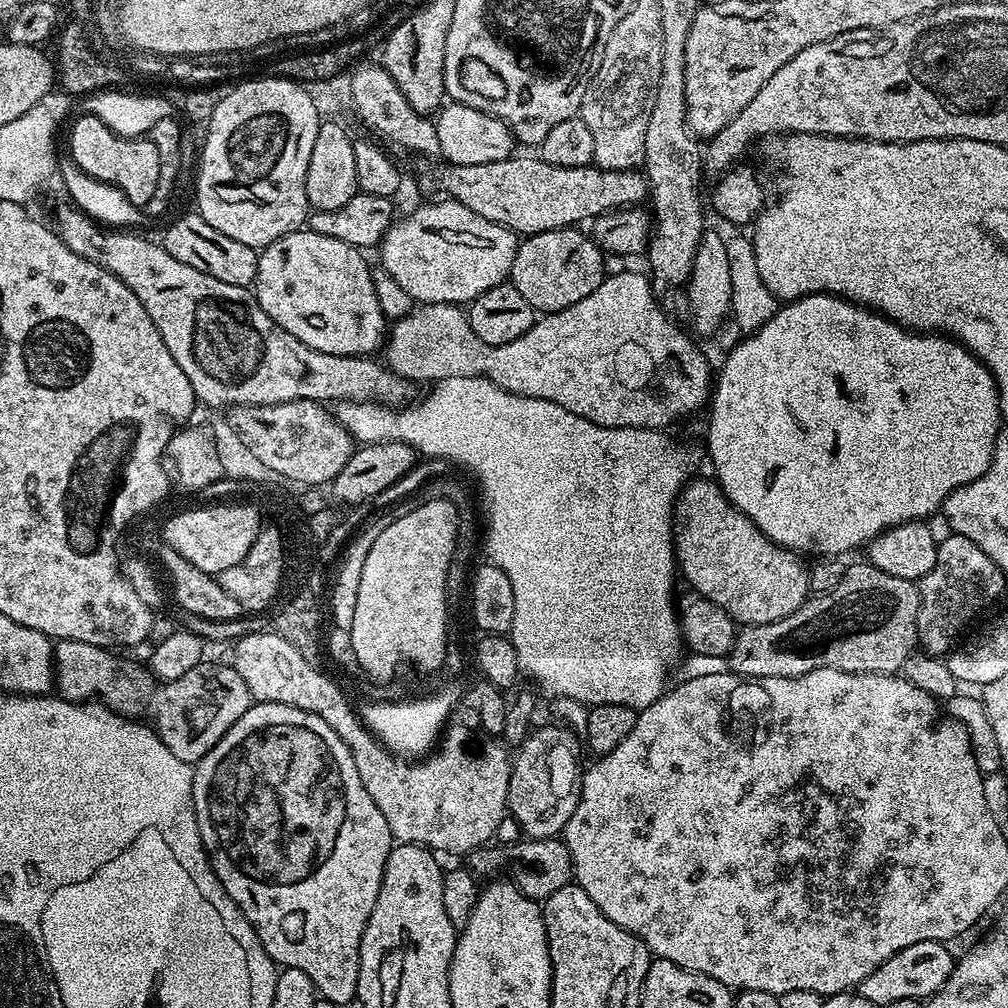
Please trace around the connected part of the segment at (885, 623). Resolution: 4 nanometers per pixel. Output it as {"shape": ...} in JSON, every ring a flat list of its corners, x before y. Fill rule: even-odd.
{"shape":[[848,564,842,582,834,590,809,595,794,614,778,618,778,622,745,624,737,631,732,651,728,653,731,671,741,678,754,676,801,676,819,668,837,668,843,672,886,672,901,671,906,658,917,645,916,622,920,605,919,587,906,578,894,578,886,570,878,570,872,564]]}

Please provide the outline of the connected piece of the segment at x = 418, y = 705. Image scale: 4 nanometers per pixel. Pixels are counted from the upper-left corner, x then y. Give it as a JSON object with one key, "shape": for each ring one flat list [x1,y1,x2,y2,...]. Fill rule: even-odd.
{"shape":[[444,682,436,692,424,698,404,702,370,702,364,709,359,709,358,715,377,740,391,752,404,758,420,758,433,751,447,725,450,712,459,707,465,689,465,683]]}

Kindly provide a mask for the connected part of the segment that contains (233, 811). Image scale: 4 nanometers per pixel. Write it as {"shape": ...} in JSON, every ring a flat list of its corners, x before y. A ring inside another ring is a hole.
{"shape":[[253,703,246,714,242,714,242,718,238,718,238,722,234,722,234,726,226,730,223,738,201,760,196,761,192,773,192,797,198,834,202,838,208,861,212,863,214,874,258,934,268,957,284,968,302,970,306,978,314,982,317,993,323,999,338,1006,353,1003,358,986,362,934,366,930,370,910,374,910,386,858,393,850,394,841,390,826,386,826,386,818,382,818,382,810,374,806,374,798,366,794,366,786,362,786,362,778,358,778,358,766,354,766,354,758,346,742,342,742,342,738,338,738,338,734,334,734,334,730,330,730,330,726,326,726,326,722,318,718,318,714,310,714,306,710,285,704]]}

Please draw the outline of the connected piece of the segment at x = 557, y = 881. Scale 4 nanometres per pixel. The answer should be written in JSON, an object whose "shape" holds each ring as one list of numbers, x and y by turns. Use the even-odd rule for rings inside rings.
{"shape":[[521,838,521,840,519,840,519,842,516,844,507,845,507,847,503,849,504,853,502,853,501,856,499,852,499,850,501,851,501,849,499,847,496,847,497,849,492,847,493,846,485,846,483,848,477,848,476,851,474,852,467,853,467,856,466,856,466,860,468,860,466,861,467,867,471,869,471,871,475,873,477,877,483,878,483,876,488,876,488,875,489,875,488,877,491,877,493,874,496,874,496,873,491,874,491,872,496,872,499,870,500,860,501,860,502,863,508,864,509,874,507,873,507,875,510,877,511,883,516,885,516,888,519,892,521,892,522,894,526,894,528,897,530,897,531,900,535,900,537,902,543,902,548,900,550,898,550,894,555,894,556,891,562,890,562,886,566,886,567,884,573,883,574,873,572,870,572,859,570,858,570,850,565,846,563,839,553,838,550,840,533,840,531,838,528,838,528,839]]}

